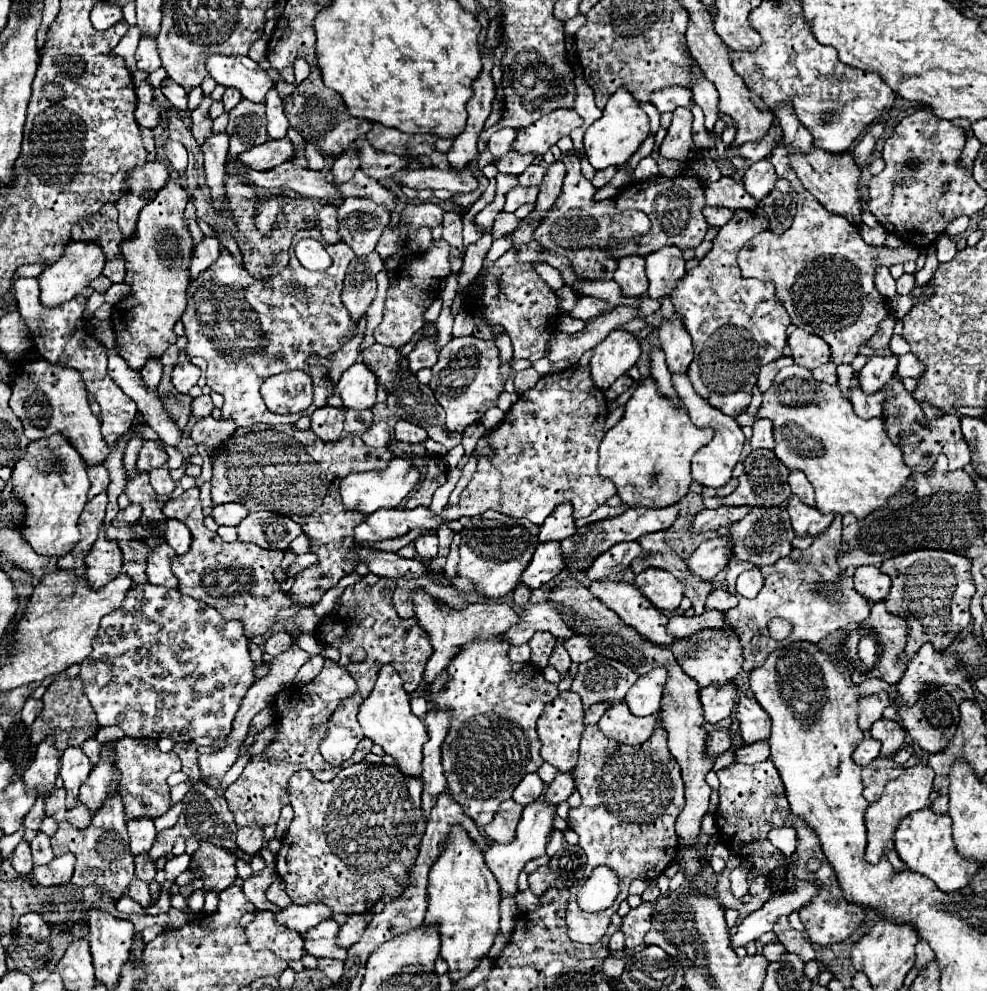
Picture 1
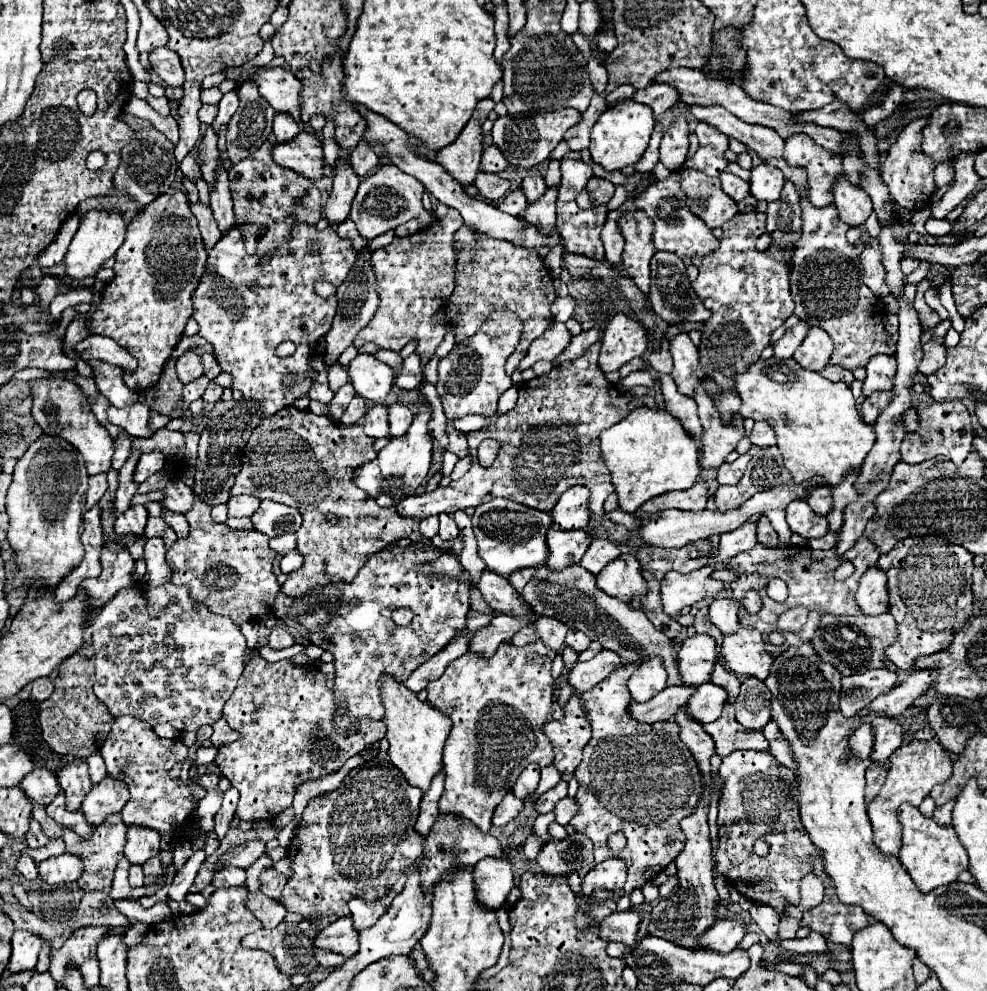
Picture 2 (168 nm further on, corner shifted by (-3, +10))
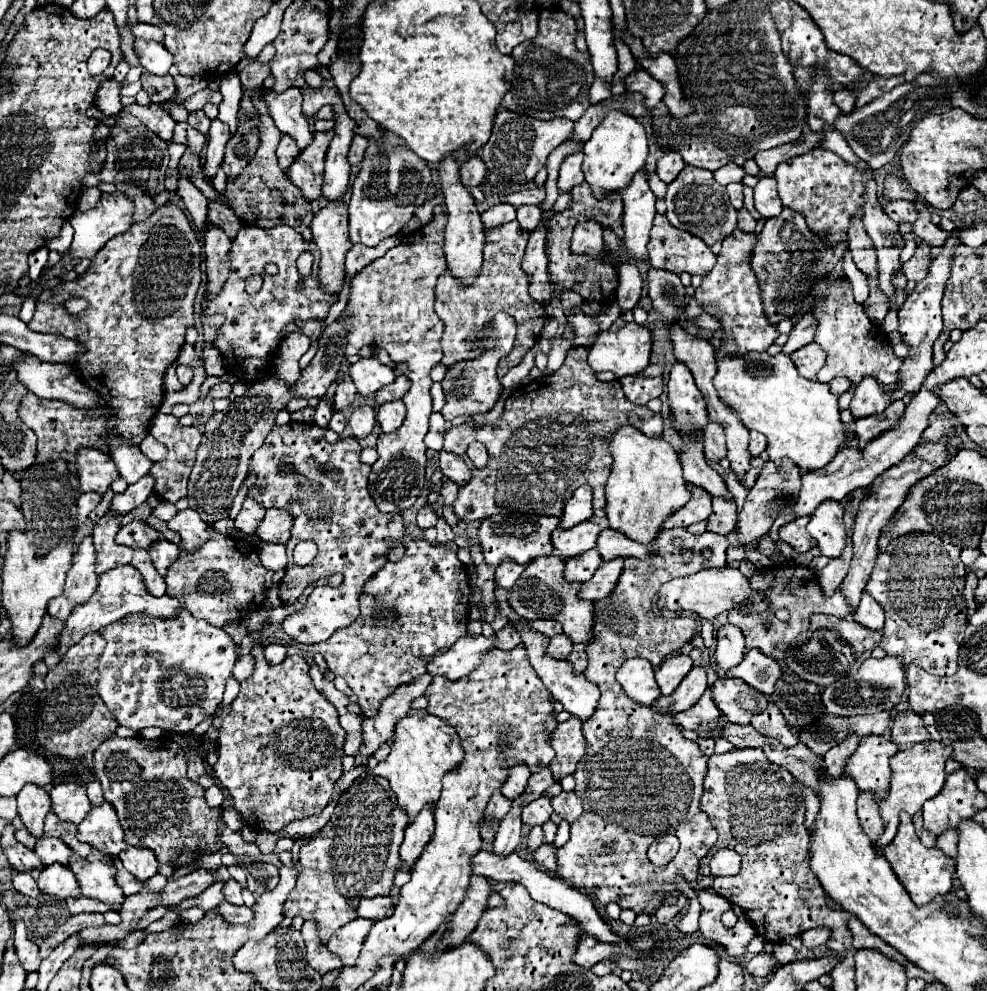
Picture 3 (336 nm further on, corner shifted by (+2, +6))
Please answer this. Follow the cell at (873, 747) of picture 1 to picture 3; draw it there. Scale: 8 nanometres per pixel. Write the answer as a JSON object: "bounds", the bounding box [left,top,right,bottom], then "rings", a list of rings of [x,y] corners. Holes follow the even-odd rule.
{"bounds":[824,733,860,777],"rings":[[[850,733],[842,743],[838,743],[836,747],[832,747],[826,755],[824,755],[824,765],[826,765],[826,773],[830,777],[840,777],[844,771],[844,763],[846,759],[856,751],[860,743],[860,737]]]}

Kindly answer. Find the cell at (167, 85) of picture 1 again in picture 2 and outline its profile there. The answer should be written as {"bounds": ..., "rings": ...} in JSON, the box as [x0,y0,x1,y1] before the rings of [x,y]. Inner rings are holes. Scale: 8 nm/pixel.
{"bounds":[149,47,185,87],"rings":[[[161,47],[157,51],[153,51],[149,55],[149,61],[151,61],[151,67],[153,71],[169,85],[169,87],[181,87],[185,83],[185,77],[183,77],[183,67],[181,67],[181,61],[177,57],[175,51],[167,49],[167,47]]]}

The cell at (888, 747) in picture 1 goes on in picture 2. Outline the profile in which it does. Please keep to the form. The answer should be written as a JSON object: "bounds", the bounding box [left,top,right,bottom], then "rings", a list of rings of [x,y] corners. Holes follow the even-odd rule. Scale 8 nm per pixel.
{"bounds":[871,715,903,763],"rings":[[[877,715],[871,725],[875,731],[875,747],[871,759],[887,763],[889,755],[903,745],[903,725],[895,717],[885,715]]]}

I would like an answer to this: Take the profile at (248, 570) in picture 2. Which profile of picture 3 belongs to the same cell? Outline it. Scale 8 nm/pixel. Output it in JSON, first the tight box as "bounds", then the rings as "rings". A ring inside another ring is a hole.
{"bounds":[166,527,266,627],"rings":[[[212,527],[208,529],[212,539],[194,553],[180,553],[166,575],[166,595],[176,597],[196,617],[210,621],[214,627],[224,627],[230,621],[238,621],[240,615],[254,611],[266,597],[264,575],[266,569],[260,565],[258,549],[244,539],[230,539]]]}

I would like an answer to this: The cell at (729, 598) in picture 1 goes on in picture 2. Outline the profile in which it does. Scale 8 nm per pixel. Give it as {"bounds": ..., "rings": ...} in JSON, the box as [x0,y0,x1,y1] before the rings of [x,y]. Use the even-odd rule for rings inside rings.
{"bounds":[709,597,739,633],"rings":[[[715,597],[709,605],[709,619],[719,627],[721,633],[735,633],[739,627],[737,619],[739,603],[727,597]]]}

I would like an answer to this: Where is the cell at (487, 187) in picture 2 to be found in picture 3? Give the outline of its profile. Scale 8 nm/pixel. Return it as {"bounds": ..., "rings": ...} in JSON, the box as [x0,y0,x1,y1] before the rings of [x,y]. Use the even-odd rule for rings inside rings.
{"bounds":[508,187,546,207],"rings":[[[532,187],[532,189],[524,189],[520,193],[510,193],[508,195],[508,203],[512,203],[514,207],[540,205],[544,199],[546,199],[546,189],[544,187]]]}

